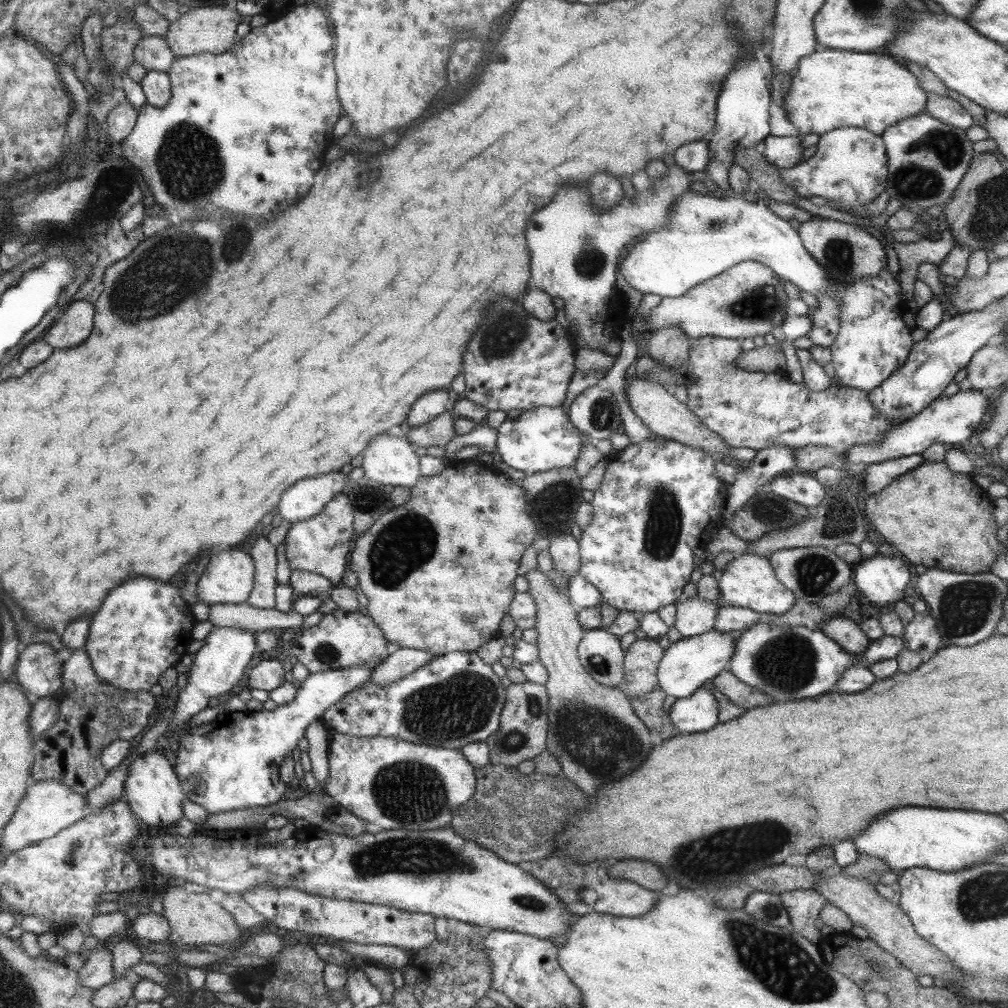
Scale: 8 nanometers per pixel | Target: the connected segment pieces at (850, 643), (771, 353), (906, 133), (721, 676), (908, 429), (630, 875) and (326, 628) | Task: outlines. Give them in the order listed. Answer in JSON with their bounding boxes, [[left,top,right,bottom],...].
[[819,615,870,654],[735,344,785,372],[880,112,973,208],[711,667,772,710],[842,387,989,464],[606,858,667,890],[287,607,392,673]]

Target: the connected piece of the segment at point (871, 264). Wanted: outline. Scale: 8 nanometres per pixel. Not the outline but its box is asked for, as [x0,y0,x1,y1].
[797,215,886,291]

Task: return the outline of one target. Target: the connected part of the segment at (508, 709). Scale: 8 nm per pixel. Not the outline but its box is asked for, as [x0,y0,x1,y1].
[485,682,549,767]

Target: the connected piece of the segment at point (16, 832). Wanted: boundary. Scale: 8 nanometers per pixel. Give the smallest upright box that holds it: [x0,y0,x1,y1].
[3,779,87,850]

